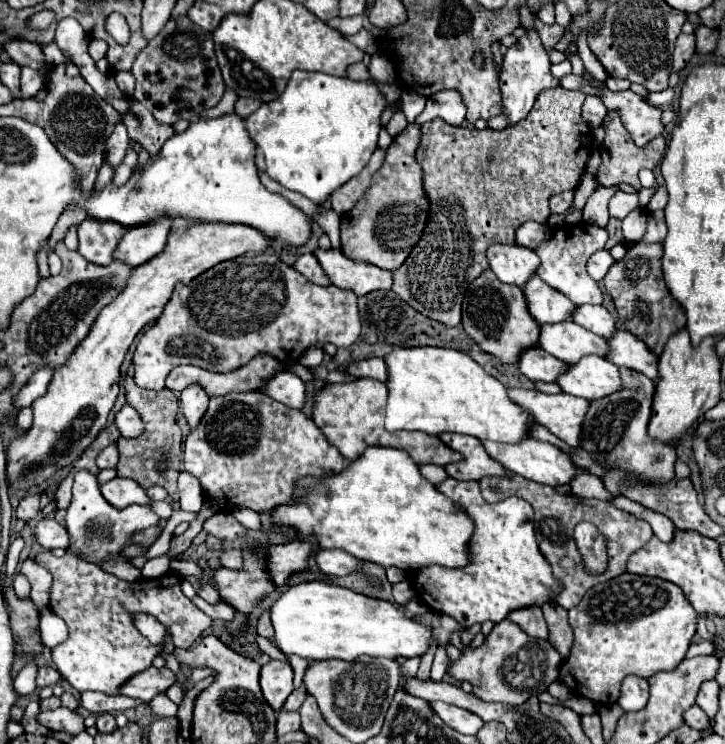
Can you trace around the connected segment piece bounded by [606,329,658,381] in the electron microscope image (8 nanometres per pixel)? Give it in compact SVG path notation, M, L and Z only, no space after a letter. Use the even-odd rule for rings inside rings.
M620 329L614 337L608 339L610 353L606 359L610 359L616 365L626 365L634 371L644 373L652 381L658 381L658 357L630 331Z

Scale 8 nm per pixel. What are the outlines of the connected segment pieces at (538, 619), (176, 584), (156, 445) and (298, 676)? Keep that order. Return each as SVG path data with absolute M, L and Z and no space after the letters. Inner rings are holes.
M538 607L518 609L518 611L510 613L508 619L512 623L516 623L518 627L522 627L522 631L526 631L526 635L530 635L534 639L548 639L548 629L546 629L542 609L538 609Z
M44 551L36 555L34 561L52 573L54 583L50 607L68 623L70 629L70 637L52 649L52 661L62 677L80 693L100 691L106 695L120 695L122 683L136 673L146 671L152 665L152 659L160 653L160 649L150 645L134 627L130 611L146 611L158 617L166 627L168 637L172 635L174 645L182 647L184 643L184 649L190 649L212 623L212 619L180 591L180 579L174 573L160 579L138 579L126 583L72 553L56 557L50 551Z
M126 377L126 401L132 405L142 421L144 421L144 435L138 439L118 439L118 451L120 451L120 463L118 463L118 475L134 479L140 487L152 487L160 485L168 491L172 499L178 499L178 473L180 473L180 455L182 455L182 431L176 425L176 413L178 413L178 397L170 389L162 391L148 391L138 387L130 377Z
M290 655L288 660L290 661L294 671L293 684L298 688L303 683L303 676L306 670L305 668L308 667L309 661L297 655Z

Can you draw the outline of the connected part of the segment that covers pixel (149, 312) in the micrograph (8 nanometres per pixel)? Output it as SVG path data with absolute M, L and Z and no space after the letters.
M174 219L164 251L130 273L126 287L100 311L92 331L82 343L78 343L74 355L70 355L62 367L56 367L48 393L32 405L32 427L8 445L8 489L30 491L40 487L40 483L54 477L58 469L72 467L74 461L92 445L98 433L106 427L108 413L116 403L120 365L136 333L162 315L176 283L188 285L210 267L244 253L262 253L270 243L272 241L262 233L246 225L196 223L184 231L184 221Z

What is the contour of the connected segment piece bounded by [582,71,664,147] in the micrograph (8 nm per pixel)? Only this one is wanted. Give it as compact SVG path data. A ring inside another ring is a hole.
M588 71L582 73L588 83L596 89L600 89L600 99L606 105L608 111L618 111L622 125L626 127L626 131L630 133L630 137L634 139L634 143L638 147L646 145L650 139L658 137L664 127L660 123L660 115L662 111L648 105L640 95L632 93L632 91L620 91L620 93L612 93L606 83L596 81Z

